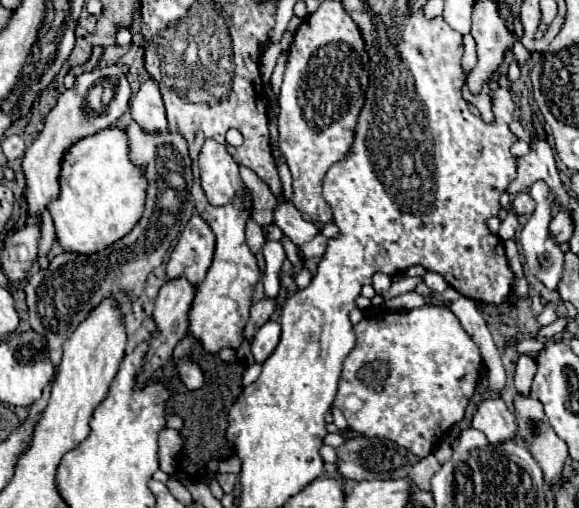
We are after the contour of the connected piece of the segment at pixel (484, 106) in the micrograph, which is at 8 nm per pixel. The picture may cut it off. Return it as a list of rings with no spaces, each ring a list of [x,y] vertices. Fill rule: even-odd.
[[[484,82],[481,92],[473,97],[464,97],[466,101],[473,104],[480,112],[481,117],[487,123],[494,121],[494,116],[491,110],[491,102],[489,97],[489,82]]]

